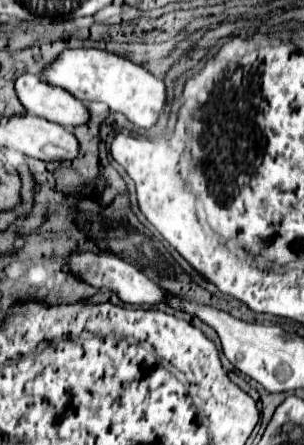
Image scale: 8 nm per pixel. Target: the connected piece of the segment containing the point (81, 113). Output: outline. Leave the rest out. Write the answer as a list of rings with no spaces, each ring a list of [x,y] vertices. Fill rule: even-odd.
[[[36,75],[18,77],[16,93],[30,115],[38,115],[66,129],[80,127],[86,119],[90,119],[90,111],[80,99],[74,99],[74,95],[62,91],[62,87],[42,83]]]

